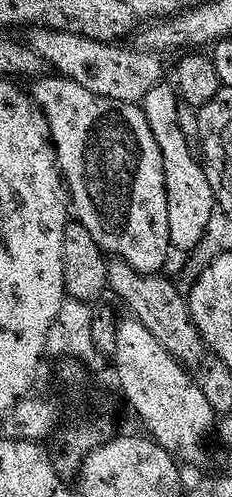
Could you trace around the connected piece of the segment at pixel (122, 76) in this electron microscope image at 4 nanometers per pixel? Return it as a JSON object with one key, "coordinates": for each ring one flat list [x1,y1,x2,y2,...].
{"coordinates":[[32,26,26,43,38,53,44,64,64,79,77,81,89,93,109,97,113,101,142,104,143,98,154,86,164,82,163,63,154,51,140,51,134,45,119,47,118,42,90,39,68,31,54,31,52,27]]}

